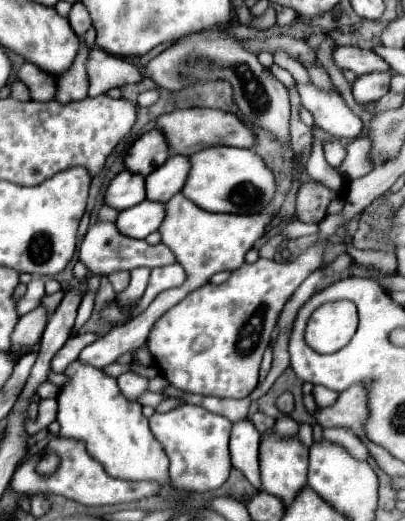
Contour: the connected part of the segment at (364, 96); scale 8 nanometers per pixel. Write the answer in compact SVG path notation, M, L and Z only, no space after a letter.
M367 73L353 81L353 97L357 103L373 103L389 91L389 73Z

